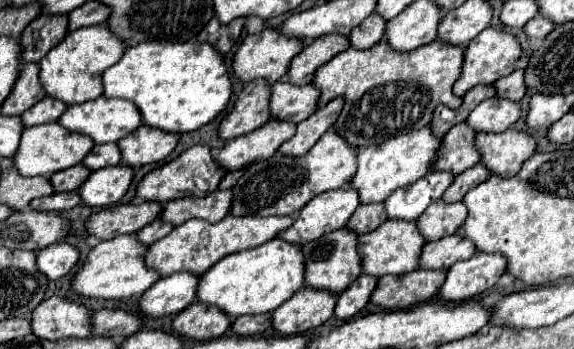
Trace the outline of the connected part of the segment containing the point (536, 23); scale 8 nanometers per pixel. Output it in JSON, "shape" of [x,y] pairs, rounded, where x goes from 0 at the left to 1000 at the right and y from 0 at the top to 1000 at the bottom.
{"shape":[[[934,46],[916,69],[916,97],[920,109],[948,109],[955,103],[955,92],[962,92],[962,80],[969,80],[962,57],[955,57],[951,46]]]}

